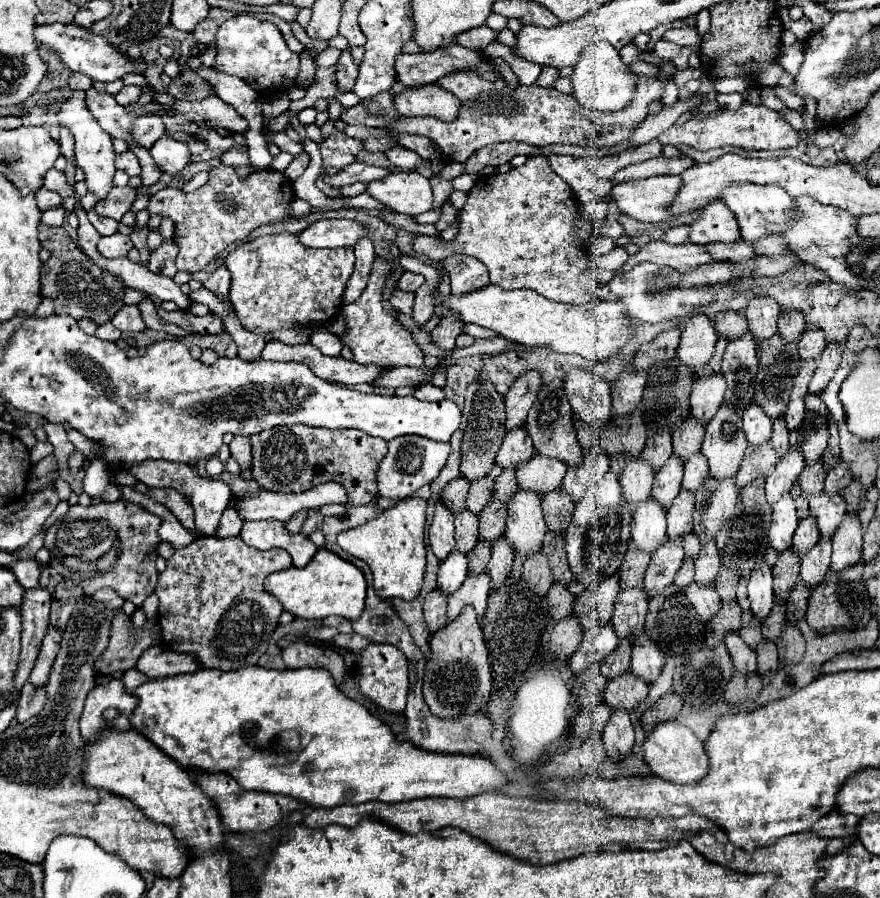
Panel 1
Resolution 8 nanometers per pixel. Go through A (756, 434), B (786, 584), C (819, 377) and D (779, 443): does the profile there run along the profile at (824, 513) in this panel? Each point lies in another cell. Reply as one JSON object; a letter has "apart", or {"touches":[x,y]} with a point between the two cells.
{"A":"apart","B":"apart","C":"apart","D":"apart"}

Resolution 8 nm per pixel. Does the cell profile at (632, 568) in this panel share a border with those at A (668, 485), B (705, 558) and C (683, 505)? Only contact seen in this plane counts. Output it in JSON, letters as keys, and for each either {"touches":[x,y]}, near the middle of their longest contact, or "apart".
{"A":"apart","B":"apart","C":"apart"}

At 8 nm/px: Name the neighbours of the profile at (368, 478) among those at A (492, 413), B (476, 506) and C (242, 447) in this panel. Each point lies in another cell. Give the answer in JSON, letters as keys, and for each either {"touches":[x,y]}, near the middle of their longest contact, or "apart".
{"A":"apart","B":"apart","C":{"touches":[251,453]}}

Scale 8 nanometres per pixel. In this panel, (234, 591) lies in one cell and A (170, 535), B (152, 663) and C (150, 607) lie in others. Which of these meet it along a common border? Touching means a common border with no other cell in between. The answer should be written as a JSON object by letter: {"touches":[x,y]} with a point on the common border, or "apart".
{"A":{"touches":[187,545]},"B":{"touches":[181,653]},"C":{"touches":[158,605]}}

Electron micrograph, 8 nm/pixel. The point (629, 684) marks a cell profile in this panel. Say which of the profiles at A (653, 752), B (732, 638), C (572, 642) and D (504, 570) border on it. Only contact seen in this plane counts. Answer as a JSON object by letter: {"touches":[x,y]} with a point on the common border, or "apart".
{"A":"apart","B":"apart","C":"apart","D":"apart"}

